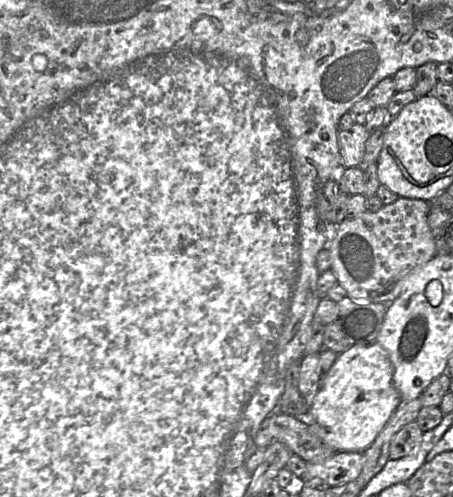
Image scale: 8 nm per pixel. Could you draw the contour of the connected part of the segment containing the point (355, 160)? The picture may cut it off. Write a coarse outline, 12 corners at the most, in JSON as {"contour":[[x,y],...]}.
{"contour":[[356,123],[339,130],[344,168],[361,164],[369,135]]}

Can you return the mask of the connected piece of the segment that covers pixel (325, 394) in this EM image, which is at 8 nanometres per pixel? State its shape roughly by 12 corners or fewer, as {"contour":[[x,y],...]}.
{"contour":[[376,341],[338,354],[308,423],[363,453],[402,399]]}

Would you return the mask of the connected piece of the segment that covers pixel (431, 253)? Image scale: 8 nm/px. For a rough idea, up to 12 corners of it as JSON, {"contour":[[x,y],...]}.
{"contour":[[428,201],[345,219],[331,271],[356,304],[386,304],[436,255]]}

